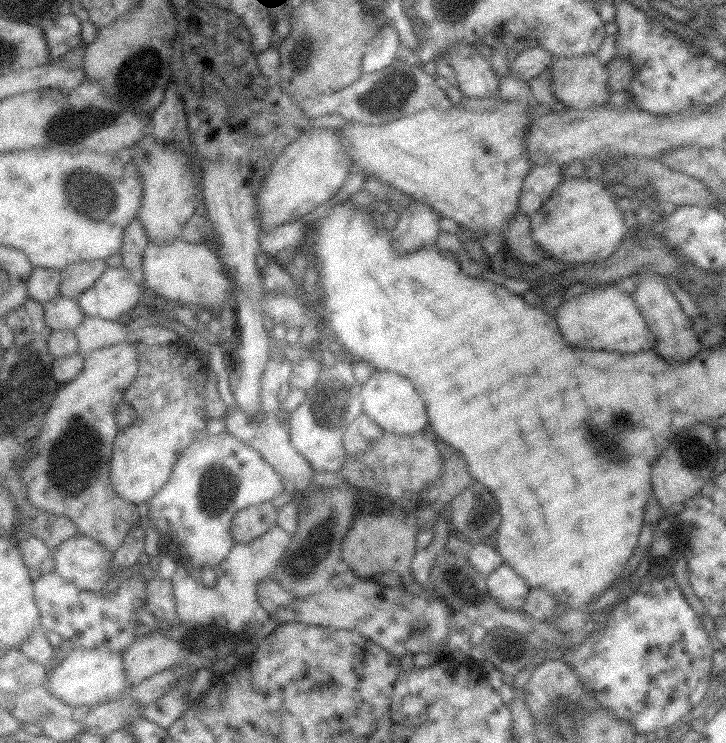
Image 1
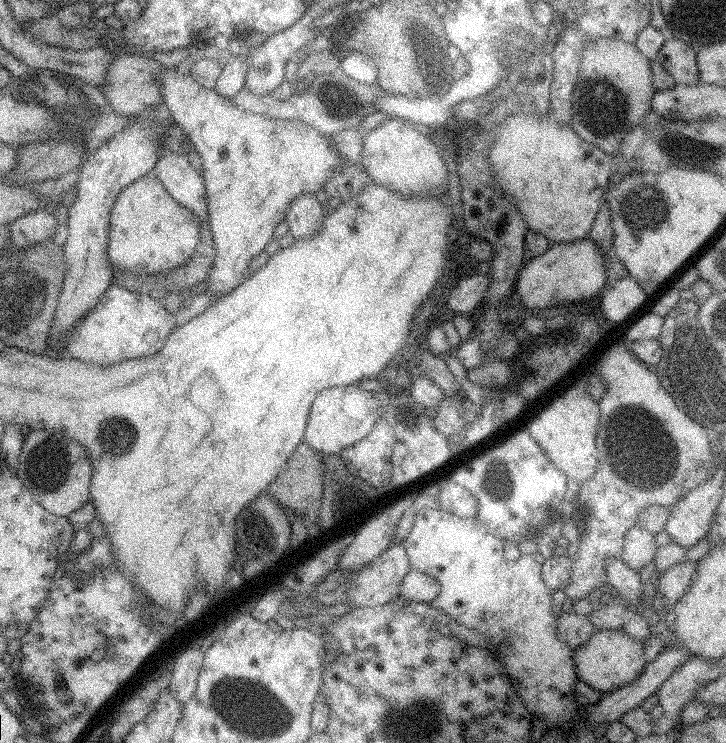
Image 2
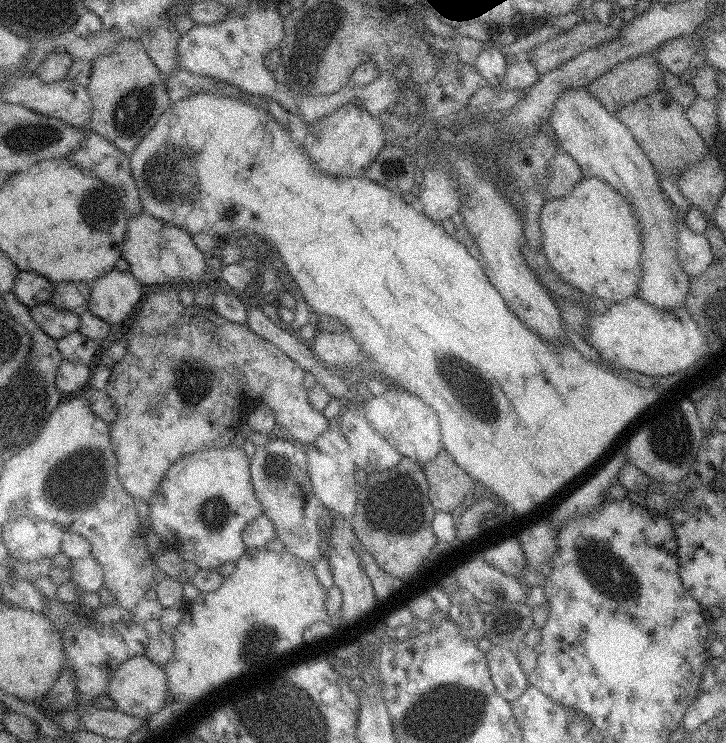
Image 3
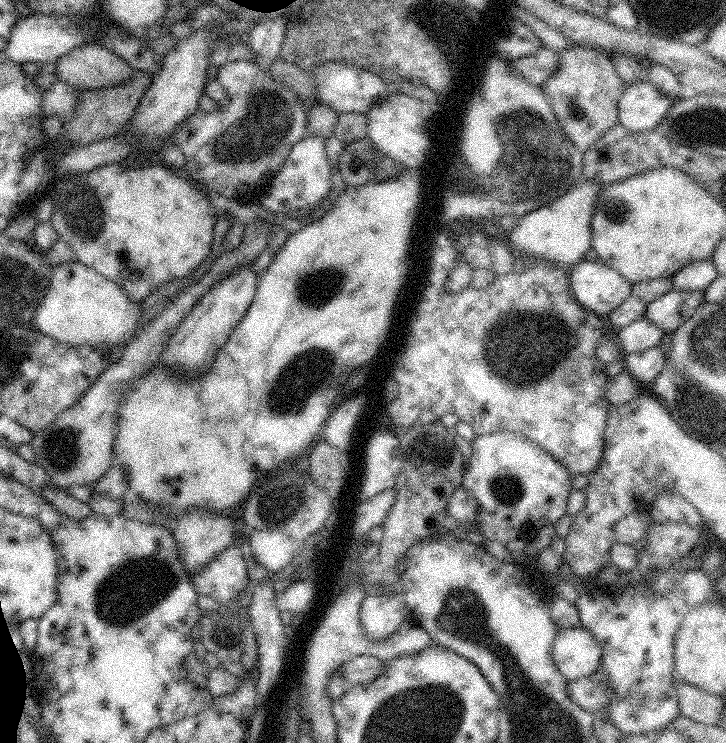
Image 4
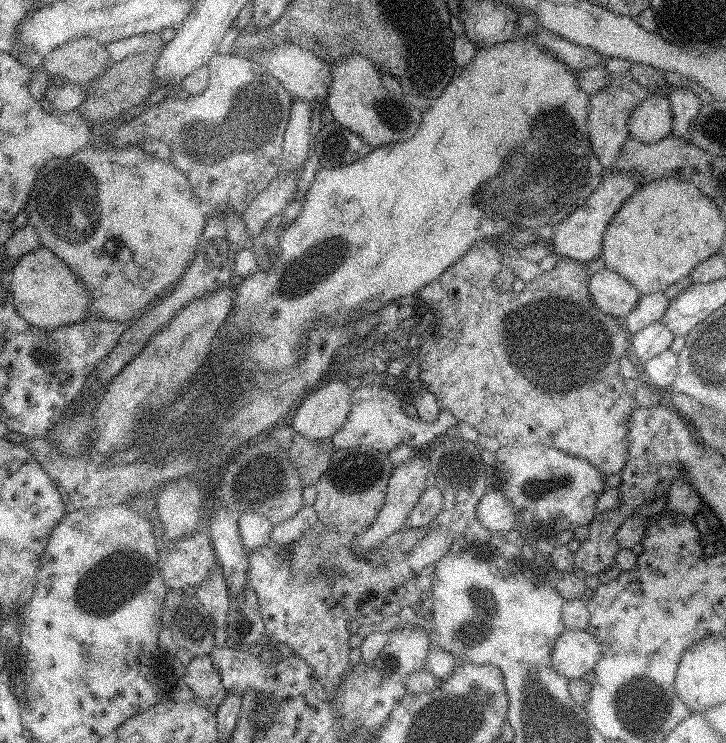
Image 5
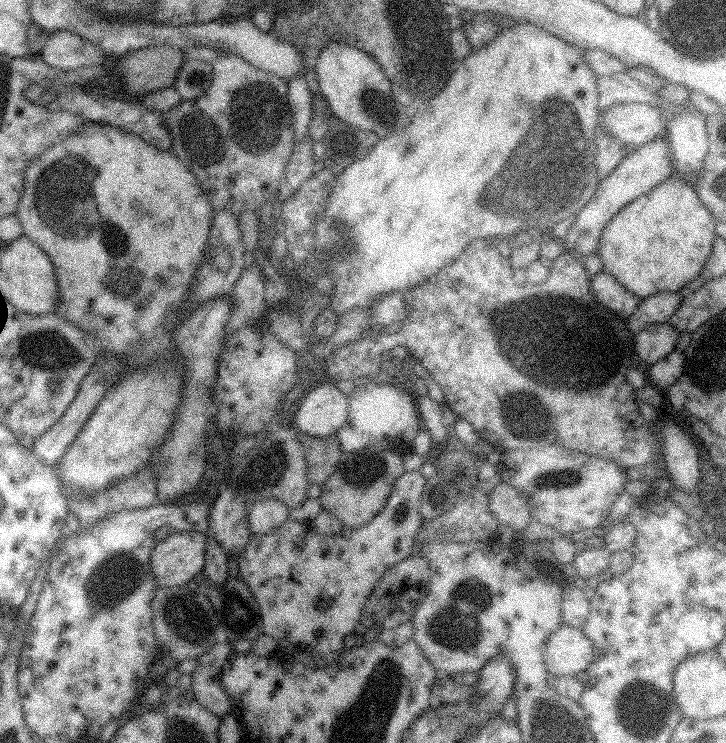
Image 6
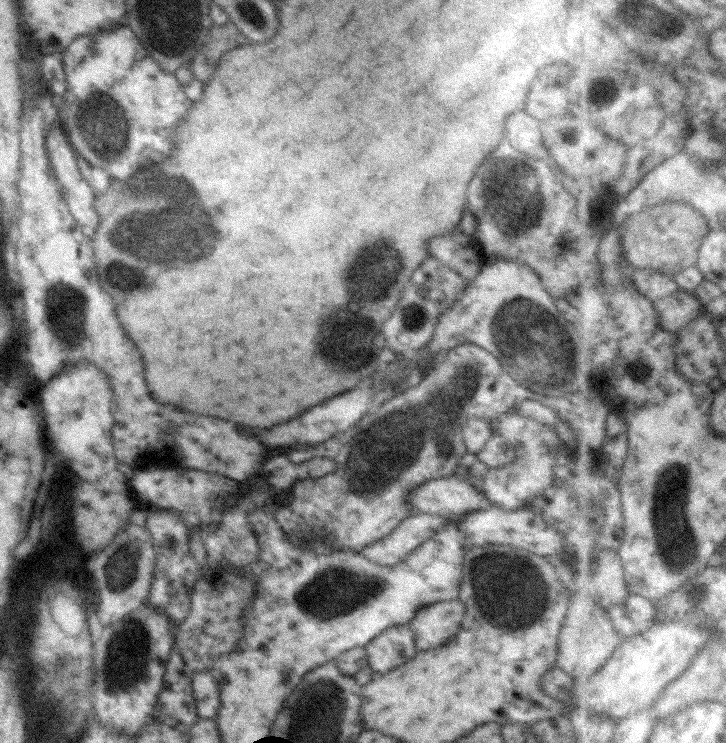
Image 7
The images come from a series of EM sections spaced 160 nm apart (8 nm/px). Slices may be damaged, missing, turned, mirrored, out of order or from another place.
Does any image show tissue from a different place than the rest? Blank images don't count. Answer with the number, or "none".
7

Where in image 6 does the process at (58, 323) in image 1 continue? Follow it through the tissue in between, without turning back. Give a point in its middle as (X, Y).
(725, 293)

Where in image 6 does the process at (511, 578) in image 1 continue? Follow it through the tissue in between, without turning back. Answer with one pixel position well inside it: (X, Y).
(179, 558)

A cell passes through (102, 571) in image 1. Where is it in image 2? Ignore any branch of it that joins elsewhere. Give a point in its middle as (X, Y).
(640, 547)

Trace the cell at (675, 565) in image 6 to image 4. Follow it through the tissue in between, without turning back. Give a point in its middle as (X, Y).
(635, 622)

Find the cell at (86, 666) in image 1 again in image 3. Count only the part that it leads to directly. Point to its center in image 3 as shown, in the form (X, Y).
(137, 687)

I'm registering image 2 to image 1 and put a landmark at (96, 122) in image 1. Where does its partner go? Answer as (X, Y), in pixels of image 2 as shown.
(641, 137)

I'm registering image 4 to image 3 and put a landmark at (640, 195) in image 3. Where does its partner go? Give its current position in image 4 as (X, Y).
(109, 182)

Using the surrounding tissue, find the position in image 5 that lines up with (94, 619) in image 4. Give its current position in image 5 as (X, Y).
(72, 612)

